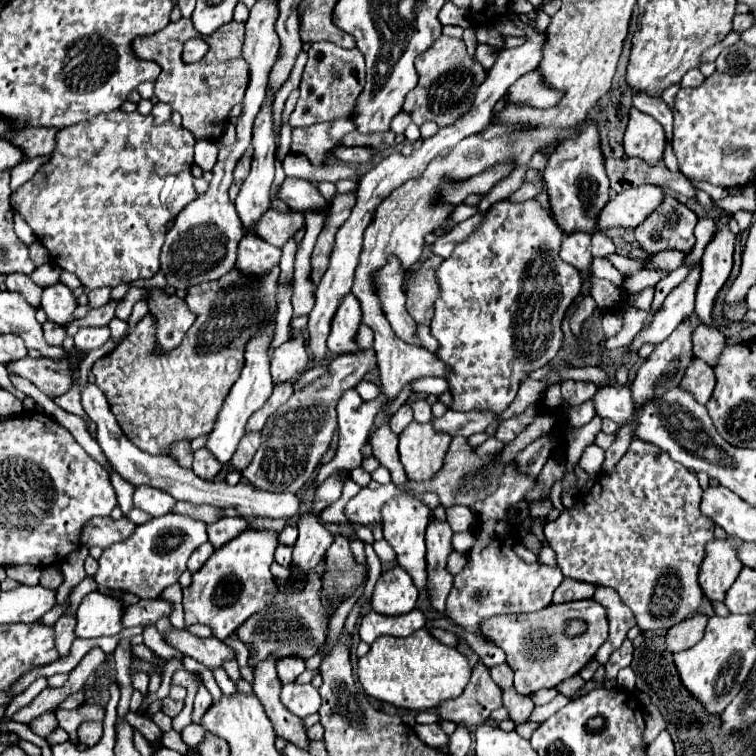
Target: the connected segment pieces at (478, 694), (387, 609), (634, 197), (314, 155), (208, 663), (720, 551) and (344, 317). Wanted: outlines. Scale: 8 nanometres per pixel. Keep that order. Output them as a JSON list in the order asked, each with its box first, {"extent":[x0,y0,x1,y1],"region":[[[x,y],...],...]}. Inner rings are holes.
[{"extent":[434,659,502,727],"region":[[[478,659],[462,695],[442,701],[434,713],[438,713],[440,721],[470,727],[488,721],[488,715],[498,707],[502,707],[502,689],[490,679],[490,669]]]},{"extent":[372,565,416,615],"region":[[[396,565],[380,575],[372,595],[372,609],[382,615],[402,615],[414,609],[416,599],[416,587],[410,575]]]},{"extent":[598,185,664,231],"region":[[[642,185],[618,193],[612,197],[602,215],[598,215],[598,231],[606,231],[610,227],[636,229],[664,199],[664,191],[656,185]]]},{"extent":[292,121,352,165],"region":[[[332,121],[332,123],[316,123],[306,129],[292,131],[292,153],[304,153],[314,165],[320,165],[324,153],[328,153],[334,145],[338,145],[338,137],[350,131],[352,123]]]},{"extent":[168,629,236,671],"region":[[[174,629],[172,633],[168,633],[168,643],[174,649],[182,651],[184,655],[192,655],[198,663],[202,663],[210,671],[222,667],[226,661],[236,659],[236,651],[228,647],[224,641],[216,637],[200,639],[190,635],[186,629]]]},{"extent":[698,535,742,601],"region":[[[726,535],[724,539],[714,539],[706,545],[706,557],[700,565],[698,581],[710,601],[724,601],[730,583],[734,583],[742,571],[738,543],[742,543],[742,539],[732,539],[732,535]]]},{"extent":[328,293,362,353],"region":[[[350,293],[342,299],[342,307],[338,307],[338,315],[334,315],[334,323],[328,335],[328,349],[334,353],[352,353],[358,351],[354,345],[354,335],[362,321],[362,311],[358,299]]]}]

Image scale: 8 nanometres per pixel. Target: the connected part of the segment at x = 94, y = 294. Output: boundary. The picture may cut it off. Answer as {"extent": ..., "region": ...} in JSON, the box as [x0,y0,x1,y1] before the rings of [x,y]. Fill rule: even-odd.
{"extent":[86,287,110,307],"region":[[[102,287],[98,291],[86,291],[88,299],[90,299],[90,307],[100,307],[100,305],[106,305],[110,301],[110,287]]]}

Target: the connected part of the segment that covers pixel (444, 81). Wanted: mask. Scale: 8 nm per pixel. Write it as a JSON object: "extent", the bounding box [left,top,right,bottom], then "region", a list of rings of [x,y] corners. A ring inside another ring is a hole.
{"extent":[404,35,486,127],"region":[[[446,35],[438,37],[426,53],[418,55],[414,65],[420,75],[420,81],[406,95],[404,113],[408,113],[412,123],[416,123],[416,125],[422,125],[426,121],[434,121],[434,123],[438,123],[438,127],[452,125],[468,109],[468,105],[474,99],[476,87],[486,77],[484,67],[478,61],[472,61],[468,57],[464,41],[452,39]]]}

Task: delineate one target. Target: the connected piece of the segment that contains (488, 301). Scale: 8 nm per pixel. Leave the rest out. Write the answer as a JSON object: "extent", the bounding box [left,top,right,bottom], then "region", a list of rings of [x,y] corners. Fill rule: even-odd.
{"extent":[430,199,582,413],"region":[[[534,199],[526,203],[498,201],[490,207],[480,229],[462,241],[436,269],[442,295],[434,303],[436,313],[430,329],[440,343],[436,357],[452,369],[448,375],[454,397],[450,409],[490,409],[502,413],[516,397],[524,373],[548,365],[558,353],[562,343],[560,325],[564,313],[582,287],[580,271],[570,263],[564,263],[558,255],[560,239],[562,229]]]}

